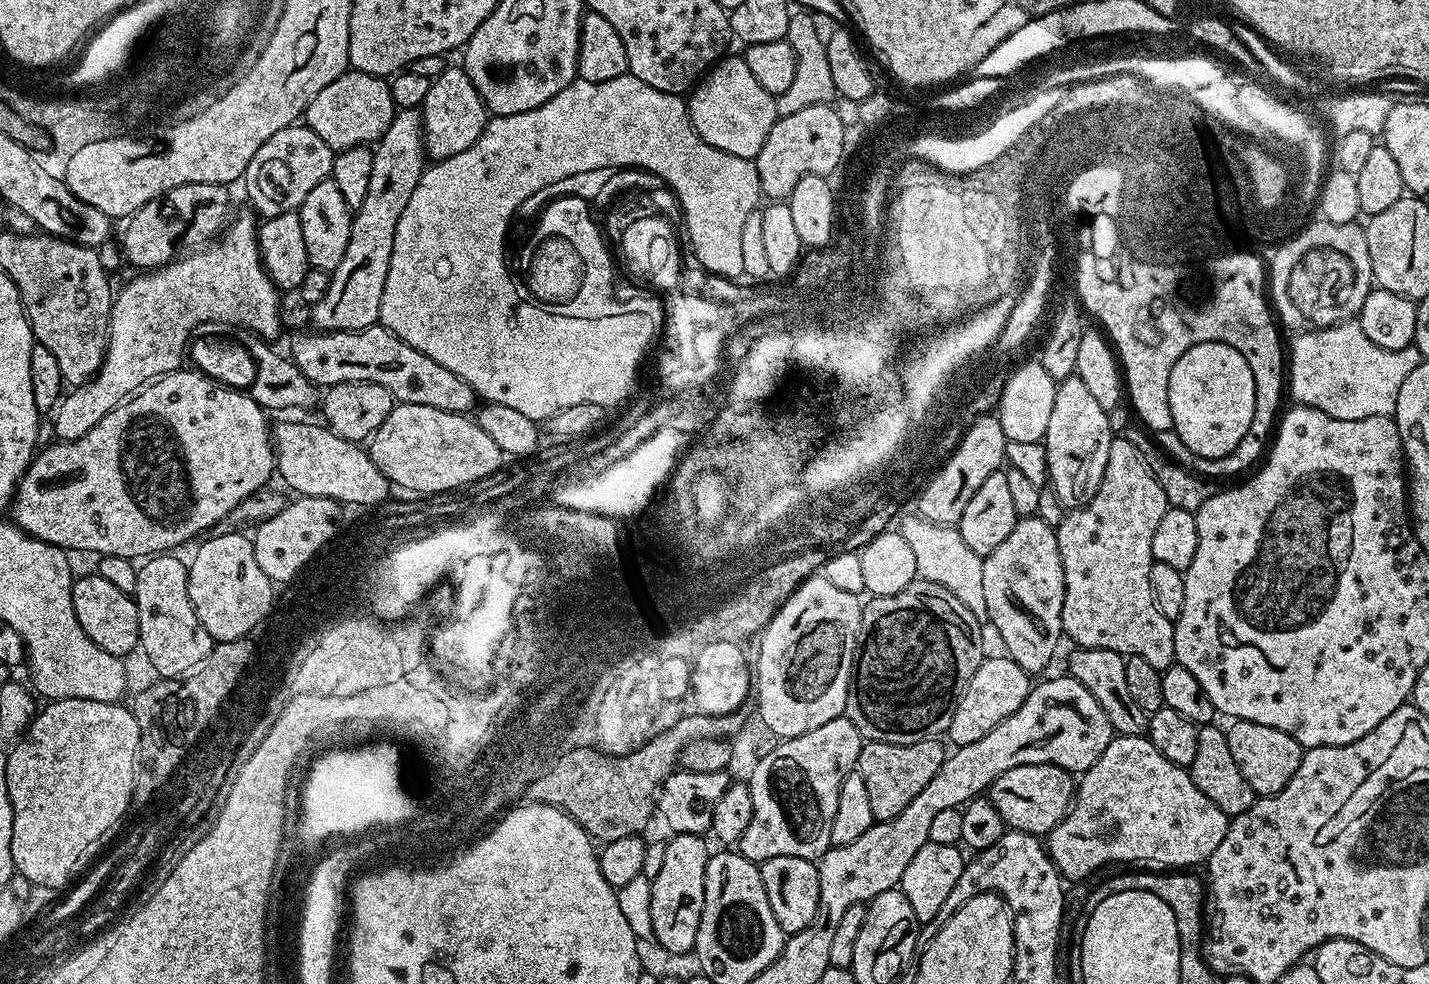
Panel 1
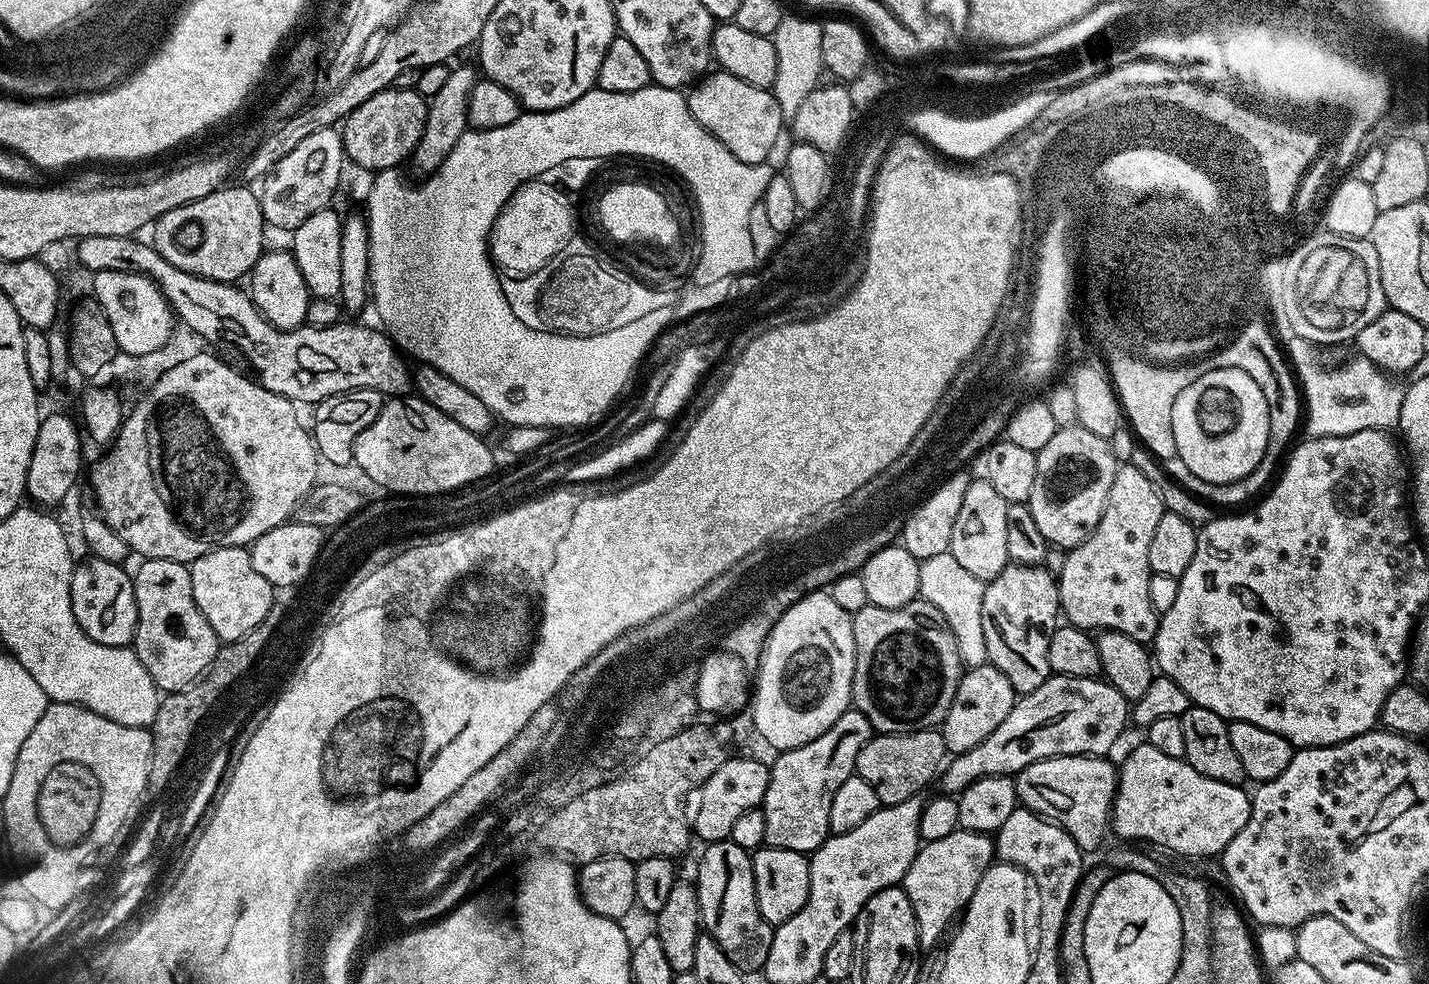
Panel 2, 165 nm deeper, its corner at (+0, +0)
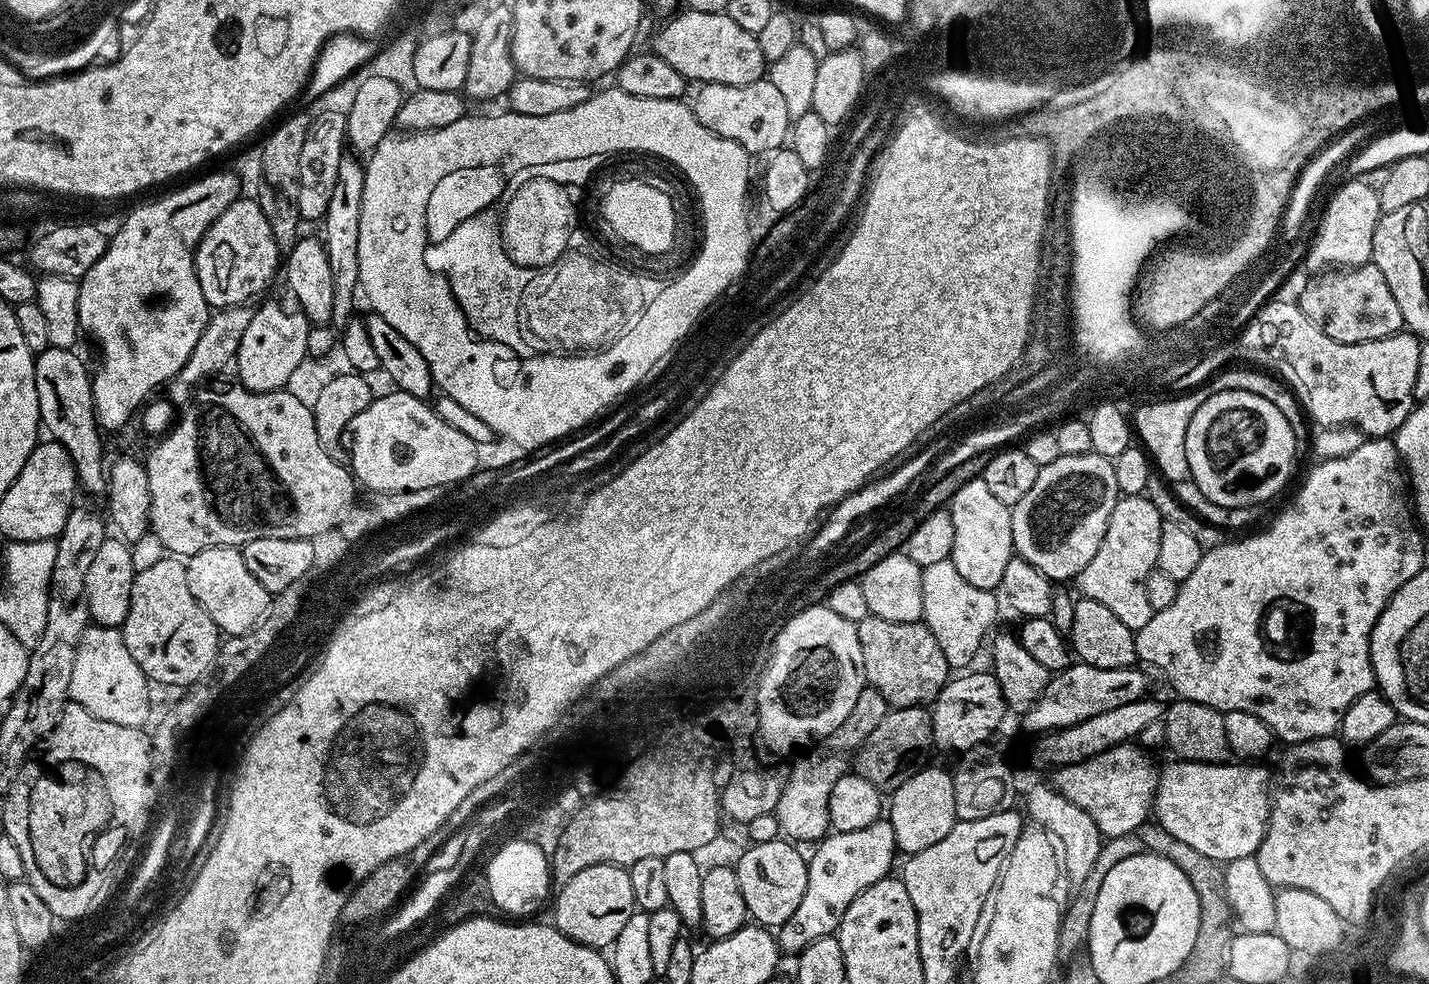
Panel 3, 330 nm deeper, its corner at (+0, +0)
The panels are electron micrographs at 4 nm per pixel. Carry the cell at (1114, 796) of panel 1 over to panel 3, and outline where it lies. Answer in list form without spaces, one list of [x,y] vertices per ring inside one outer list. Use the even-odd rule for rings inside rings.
[[[1177,759],[1176,764],[1163,765],[1156,787],[1154,820],[1162,830],[1186,842],[1193,849],[1217,862],[1255,857],[1266,832],[1268,815],[1272,809],[1273,781],[1260,762],[1229,762],[1226,764],[1199,764],[1193,760]]]

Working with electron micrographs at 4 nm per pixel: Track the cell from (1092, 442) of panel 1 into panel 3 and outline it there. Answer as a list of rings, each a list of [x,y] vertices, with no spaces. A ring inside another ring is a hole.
[[[1097,452],[1086,454],[1060,455],[1054,462],[1041,464],[1034,486],[1022,498],[1022,502],[1011,505],[1012,509],[1012,546],[1015,555],[1021,556],[1034,570],[1046,574],[1053,582],[1075,581],[1082,570],[1086,570],[1090,558],[1098,554],[1110,514],[1114,510],[1121,490],[1115,477],[1115,466],[1109,457]]]

